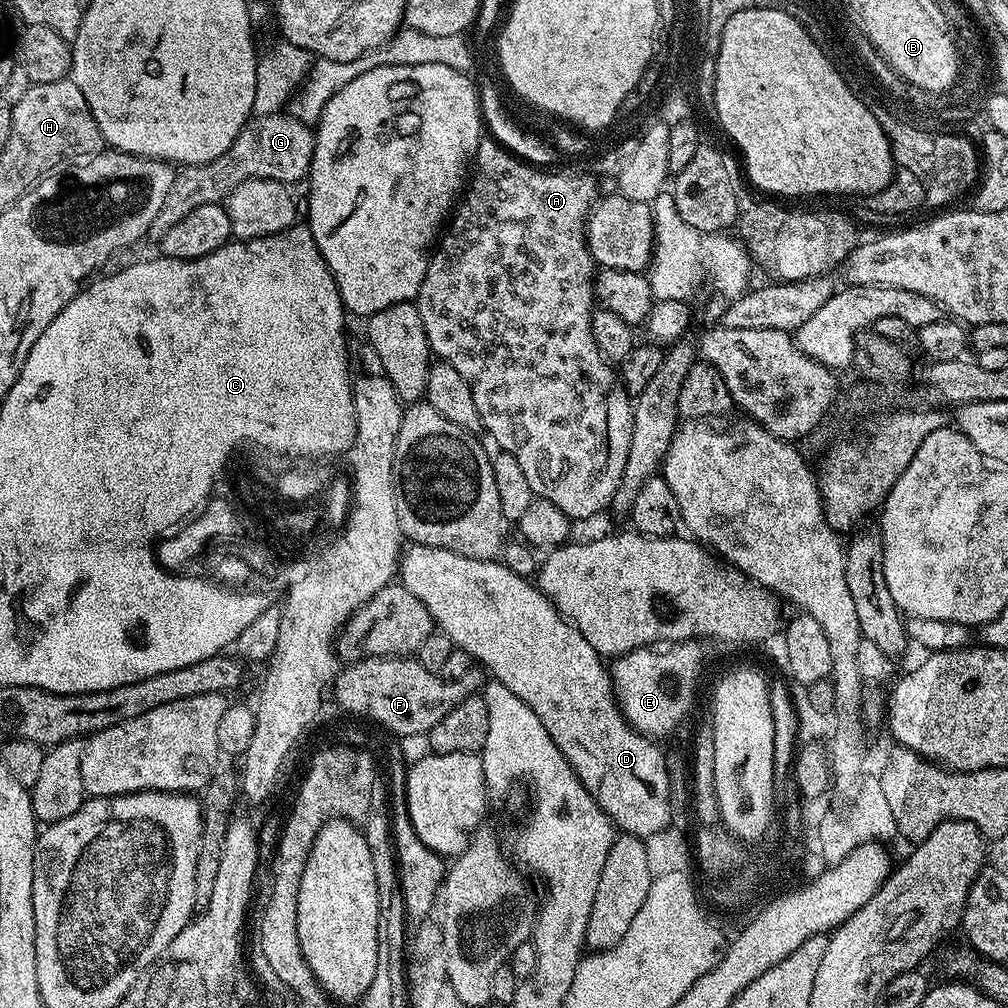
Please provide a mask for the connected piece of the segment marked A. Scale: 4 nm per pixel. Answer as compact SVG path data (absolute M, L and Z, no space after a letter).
M493 138L481 139L474 157L470 183L462 199L455 205L450 223L439 237L438 247L431 253L426 278L414 303L418 314L422 314L422 326L426 330L429 349L435 355L437 352L440 355L437 357L443 363L454 366L454 370L458 370L458 374L466 378L470 394L474 394L474 406L478 406L483 431L492 435L499 451L514 454L518 466L522 466L522 474L526 474L526 482L530 482L533 497L552 502L573 522L603 513L611 505L615 490L622 482L622 472L630 449L634 400L624 388L617 369L598 350L592 333L594 261L588 249L586 225L588 213L598 199L596 180L592 176L583 176L580 172L546 171L550 170L525 162Z

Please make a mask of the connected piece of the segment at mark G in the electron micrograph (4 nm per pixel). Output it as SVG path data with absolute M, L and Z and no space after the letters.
M291 114L258 116L249 120L226 154L208 164L185 167L177 175L174 186L170 186L170 194L166 194L166 202L162 202L162 210L158 210L150 226L148 236L159 242L162 234L166 234L174 222L182 222L190 210L227 201L232 189L247 180L278 180L289 186L295 185L295 180L303 181L308 174L316 141L313 129L304 124L307 123L303 119Z

